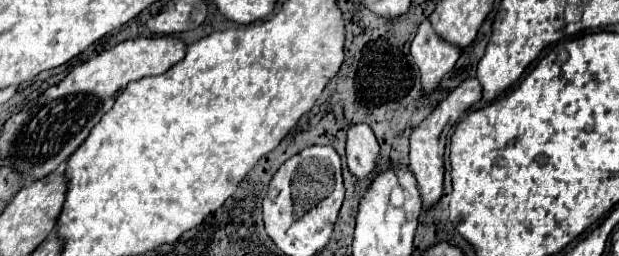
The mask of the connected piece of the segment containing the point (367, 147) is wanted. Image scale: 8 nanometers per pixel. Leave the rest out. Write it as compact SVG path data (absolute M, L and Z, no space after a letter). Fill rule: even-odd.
M357 123L347 133L347 167L359 179L369 179L377 173L377 161L381 155L379 141L373 129L365 123Z

